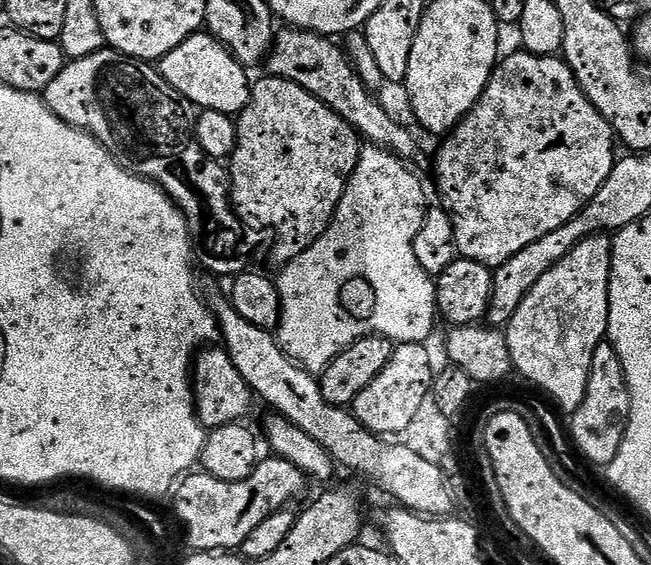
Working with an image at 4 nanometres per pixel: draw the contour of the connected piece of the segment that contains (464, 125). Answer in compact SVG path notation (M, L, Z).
M519 50L512 57L501 59L492 77L488 80L488 85L484 93L480 95L480 101L460 119L459 124L443 137L442 143L434 153L436 160L436 188L440 191L442 207L452 215L452 225L454 226L454 238L456 239L457 253L463 259L473 260L479 264L486 265L487 268L496 269L502 266L518 250L530 246L530 242L538 242L538 238L550 234L550 230L558 230L558 226L566 226L570 218L574 218L598 194L602 182L610 178L610 170L616 165L618 159L617 141L614 139L612 127L598 114L598 110L588 101L586 94L578 86L570 66L559 56L539 56L529 52Z

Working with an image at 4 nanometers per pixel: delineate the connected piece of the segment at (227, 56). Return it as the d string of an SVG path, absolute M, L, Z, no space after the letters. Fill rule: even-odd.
M199 30L180 45L174 46L170 54L158 61L158 71L181 100L189 105L197 104L200 110L209 108L235 117L246 106L252 93L253 81L248 80L249 69L236 60L227 45L220 43L207 30Z

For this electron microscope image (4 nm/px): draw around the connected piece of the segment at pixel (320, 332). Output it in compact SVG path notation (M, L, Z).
M375 146L361 147L360 157L356 163L356 169L349 175L348 184L344 187L344 193L340 199L340 205L336 207L336 218L332 225L315 240L305 252L298 254L289 264L279 269L280 276L276 280L276 289L280 292L280 323L278 325L278 339L280 348L289 360L295 360L300 367L313 374L324 372L338 354L342 354L354 342L358 342L363 336L384 336L387 340L401 344L424 344L432 336L432 327L438 321L436 310L436 282L430 273L418 266L418 258L414 254L414 238L418 238L418 230L422 230L426 215L426 203L424 204L424 188L420 180L411 172L409 165L399 156L384 148Z

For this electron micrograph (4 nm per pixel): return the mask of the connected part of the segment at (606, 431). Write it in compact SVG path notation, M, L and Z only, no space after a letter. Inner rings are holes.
M602 343L594 349L594 358L590 358L590 378L582 406L570 416L572 440L590 463L610 465L618 454L618 446L622 446L629 418L630 390L626 386L626 370L622 370L622 358L618 358L618 350L612 344Z

